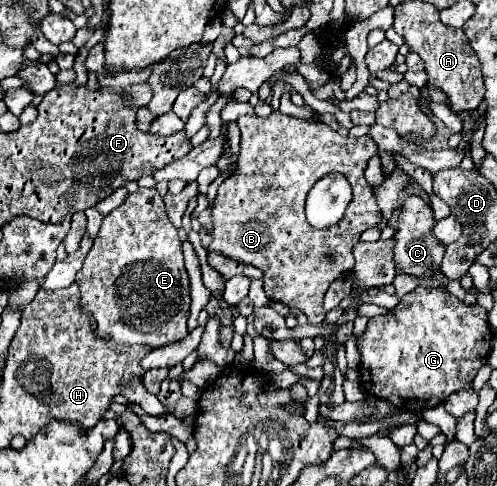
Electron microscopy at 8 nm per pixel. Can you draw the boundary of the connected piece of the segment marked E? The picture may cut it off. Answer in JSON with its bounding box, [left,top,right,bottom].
[76,189,190,349]

